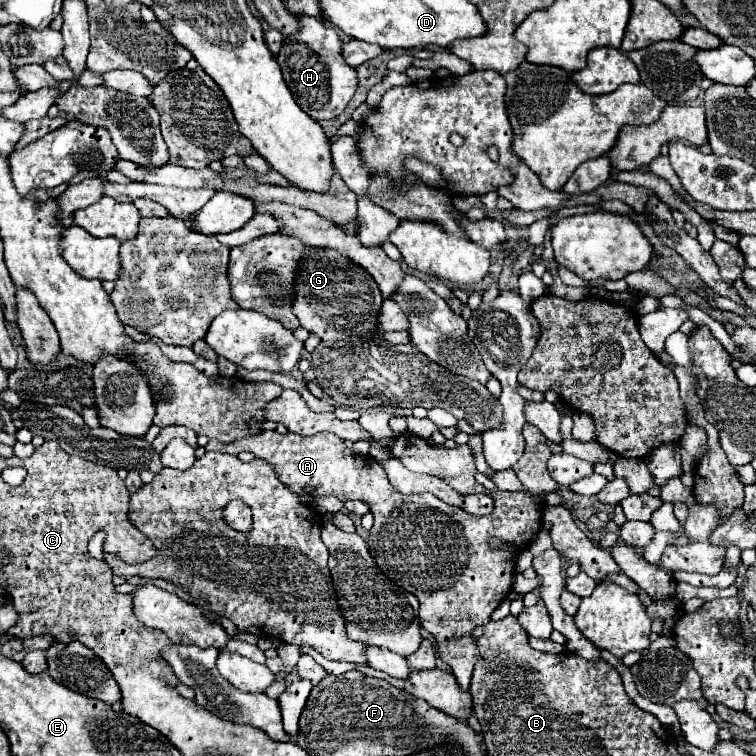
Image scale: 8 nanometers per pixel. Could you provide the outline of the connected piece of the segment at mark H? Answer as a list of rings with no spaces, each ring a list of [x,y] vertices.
[[[300,19],[302,23],[302,31],[294,37],[294,39],[286,39],[284,47],[280,51],[280,55],[276,55],[276,61],[282,69],[284,81],[288,85],[288,89],[292,91],[296,103],[300,105],[300,109],[310,115],[314,121],[322,121],[322,119],[334,119],[338,117],[348,101],[354,97],[354,91],[358,87],[358,77],[356,77],[356,69],[348,67],[342,59],[342,41],[338,37],[338,33],[332,27],[326,27],[324,21],[320,19]]]

